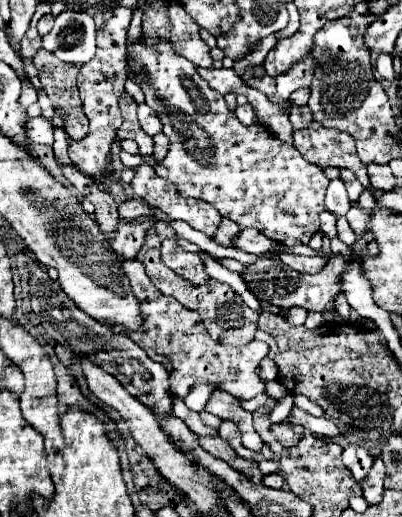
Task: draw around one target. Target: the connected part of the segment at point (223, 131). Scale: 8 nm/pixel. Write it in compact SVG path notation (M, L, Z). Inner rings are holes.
M139 36L127 44L127 66L133 72L131 78L145 92L145 104L157 112L163 122L163 134L171 142L169 154L155 164L159 176L173 182L183 196L205 200L241 228L257 228L281 244L301 244L301 240L309 240L319 230L319 214L325 210L325 190L329 184L319 166L307 162L293 146L277 140L269 128L261 124L241 124L237 116L227 110L225 98L199 78L193 62L173 52L173 44L165 44L165 40L145 44L145 36Z

